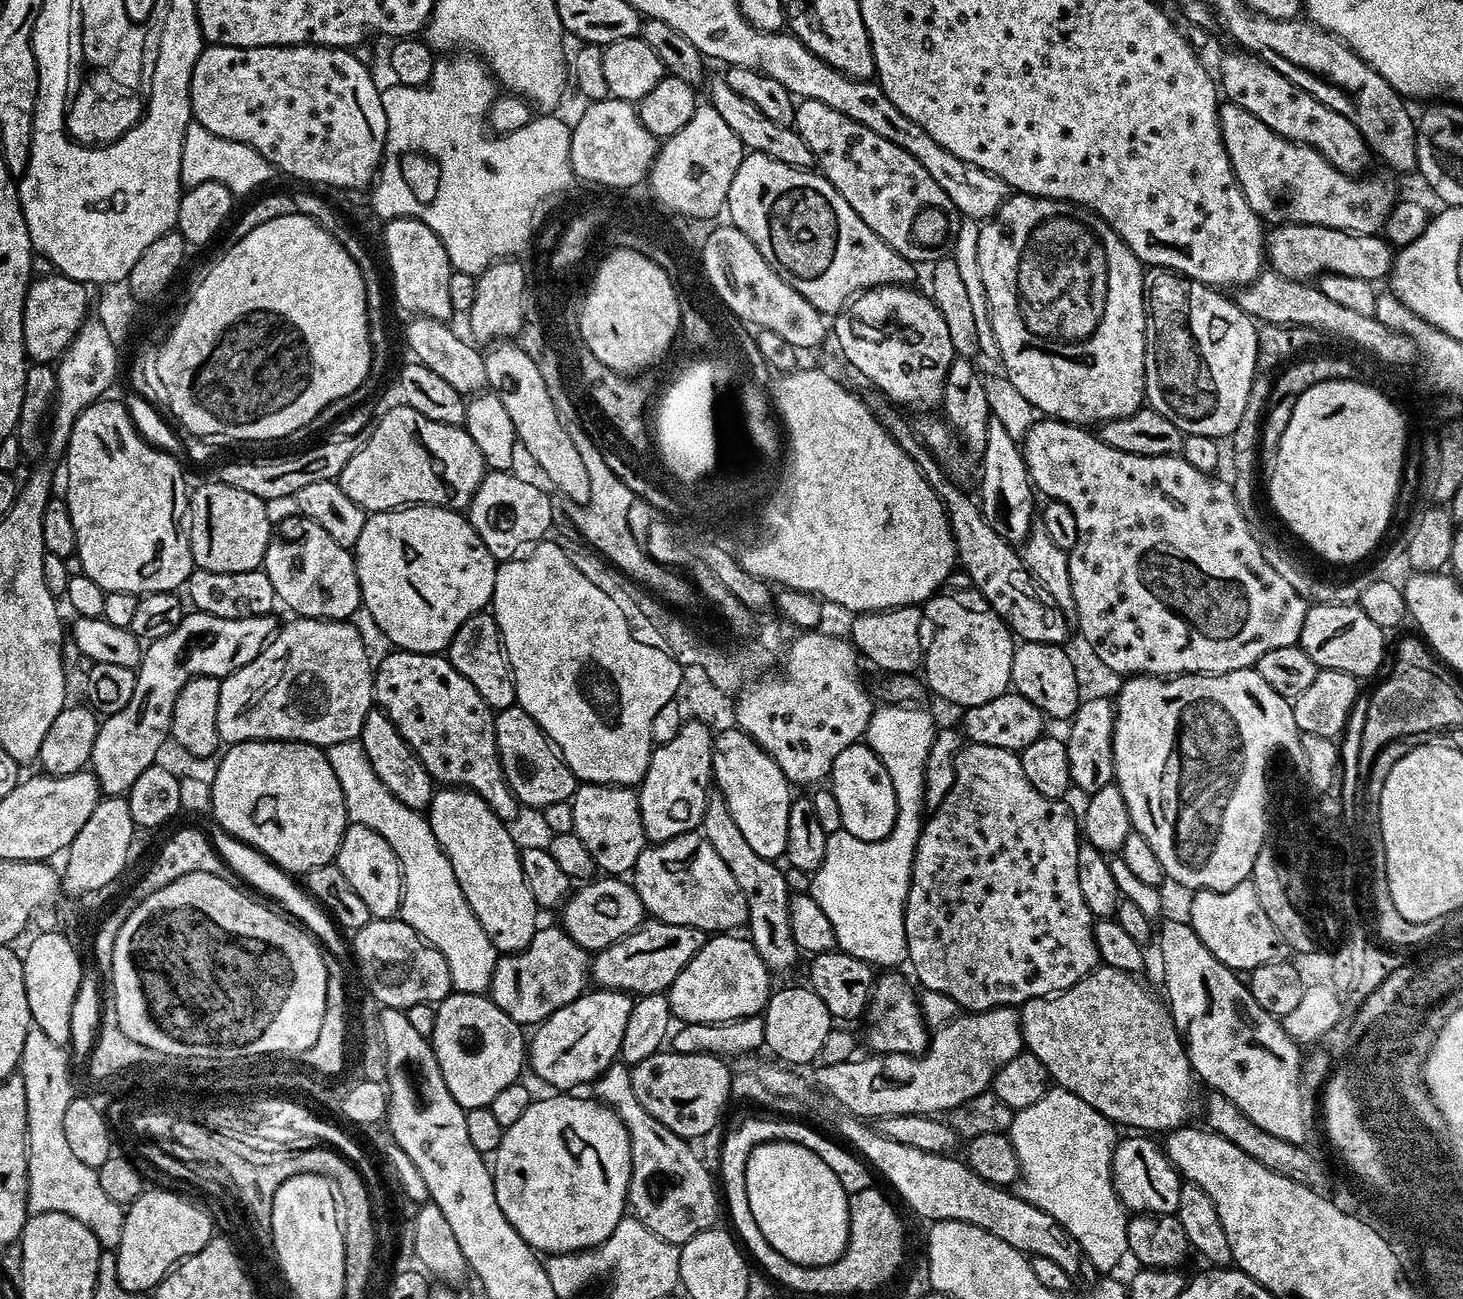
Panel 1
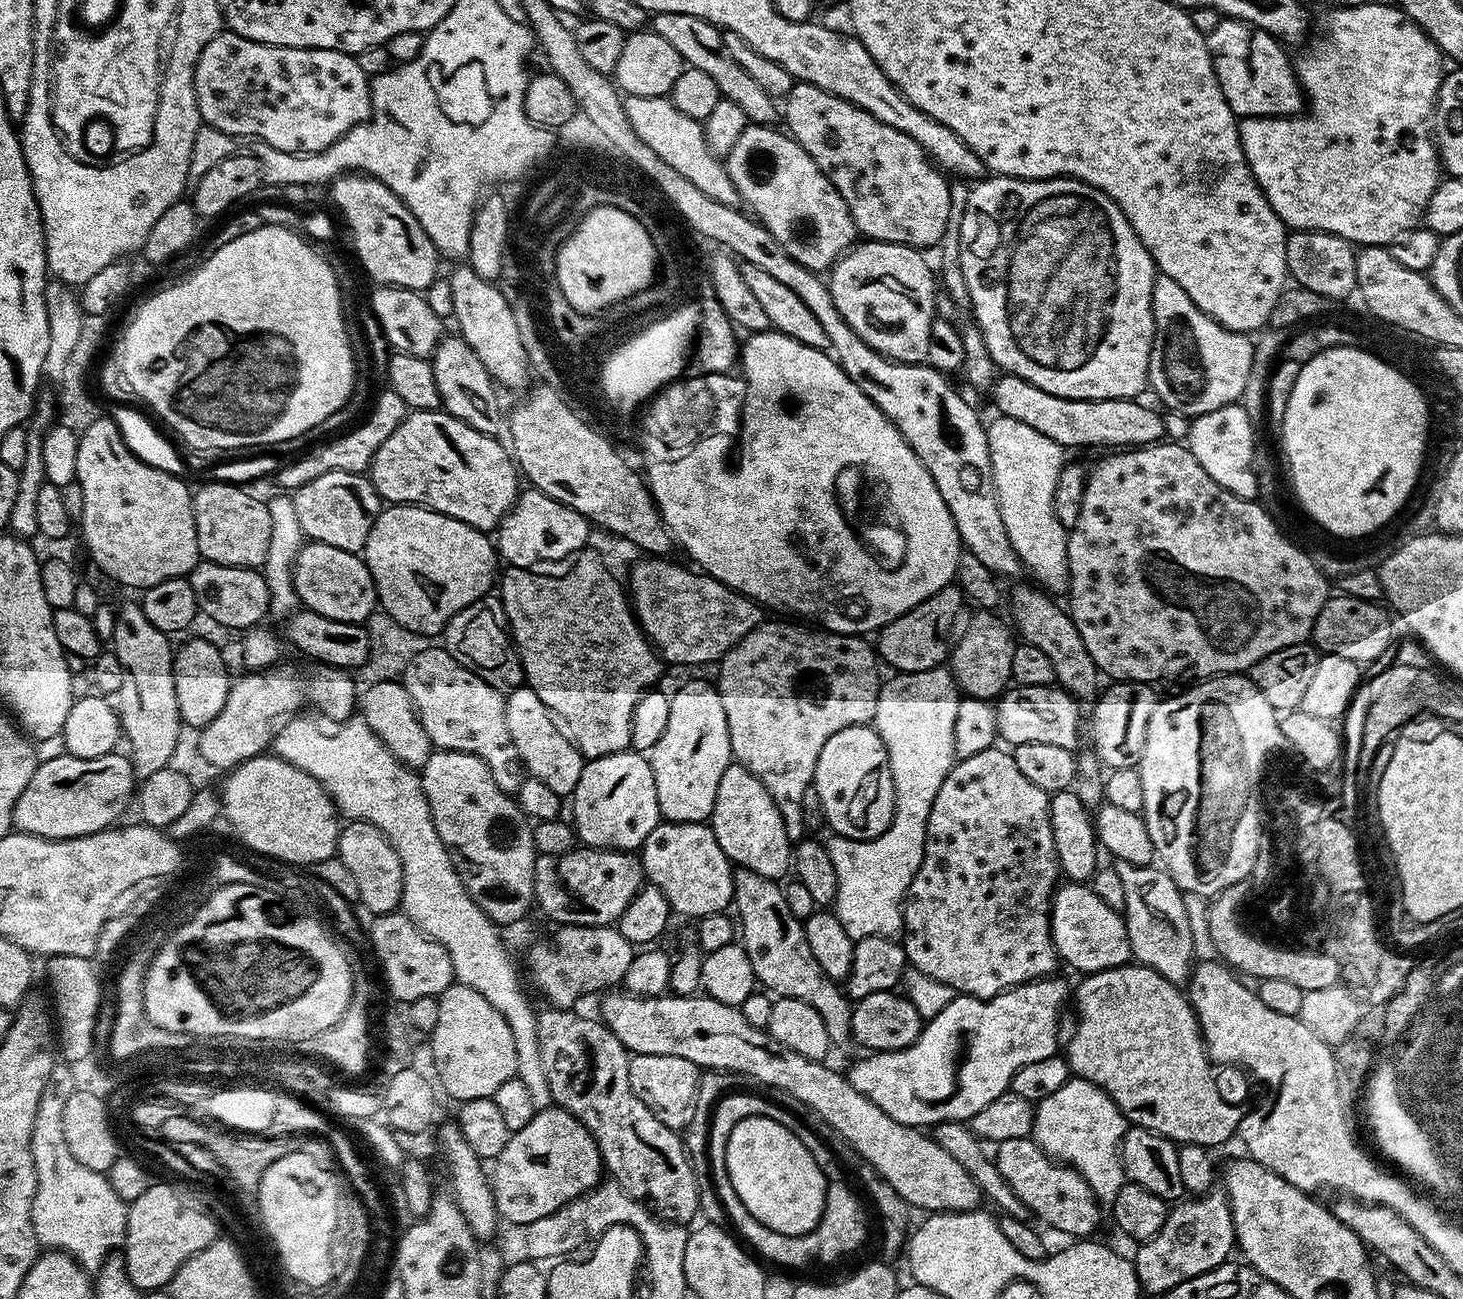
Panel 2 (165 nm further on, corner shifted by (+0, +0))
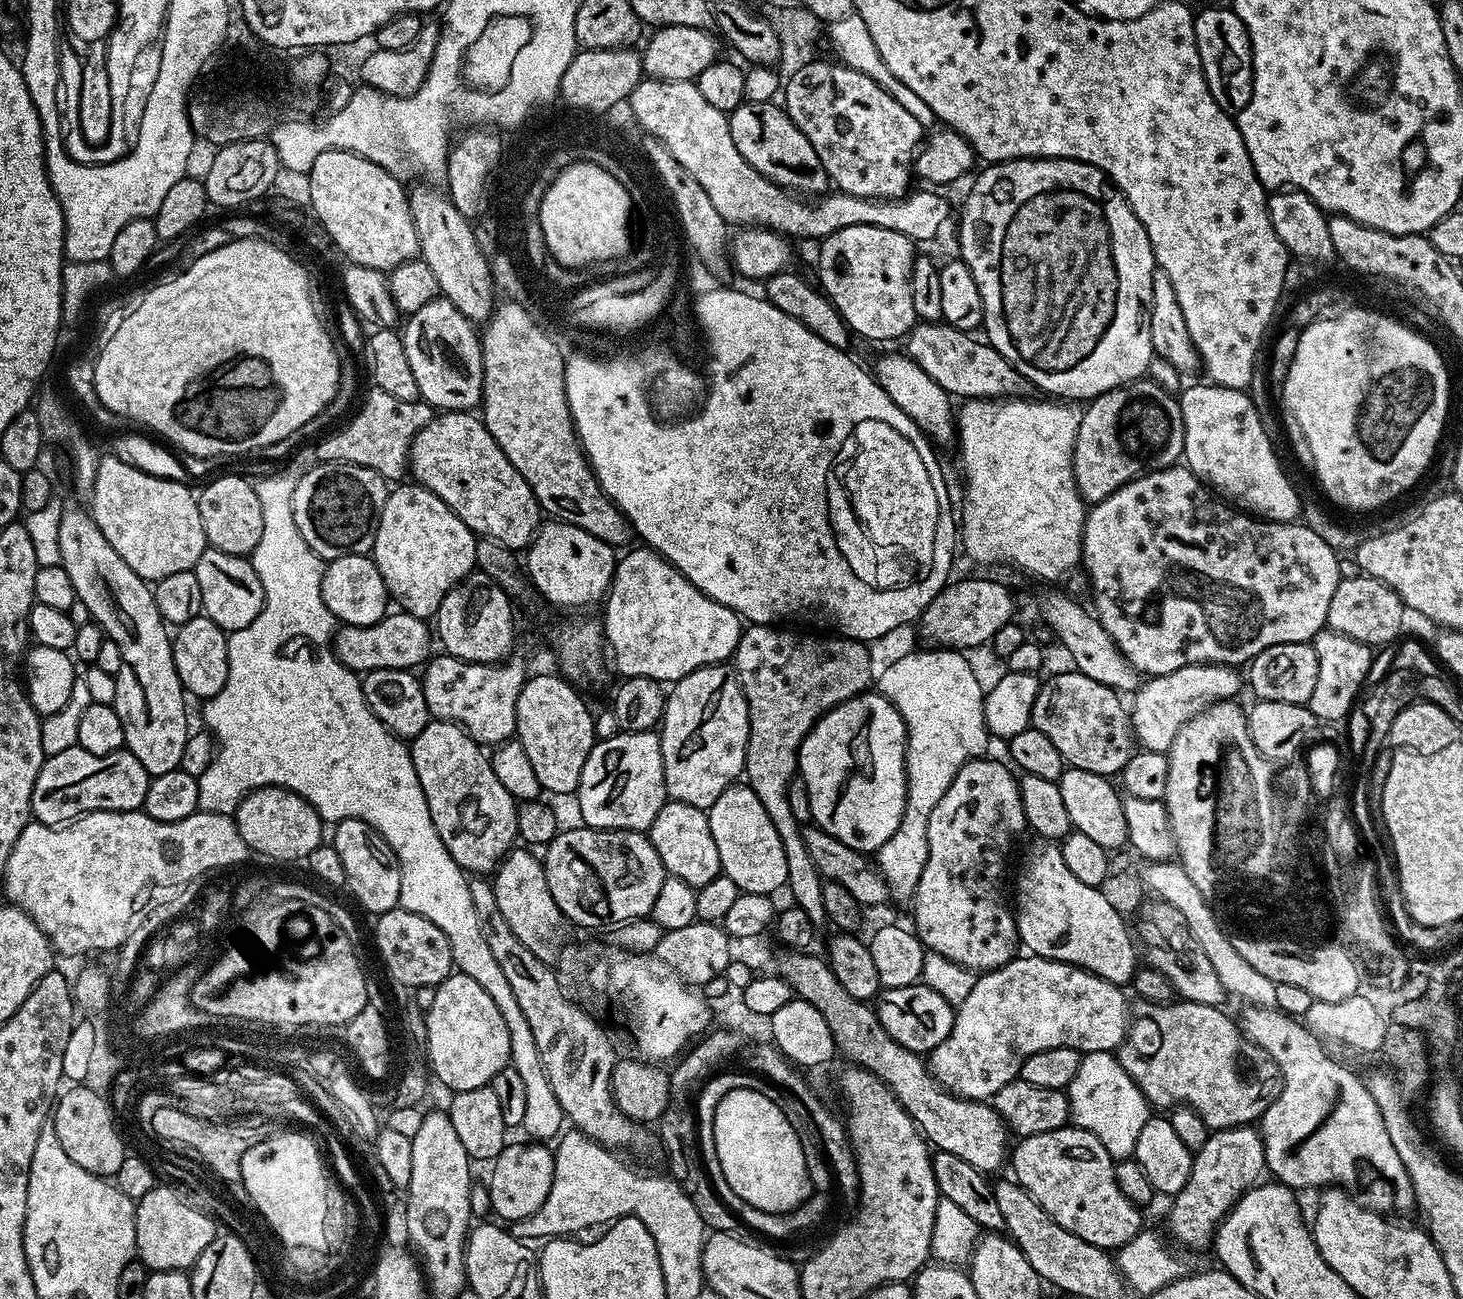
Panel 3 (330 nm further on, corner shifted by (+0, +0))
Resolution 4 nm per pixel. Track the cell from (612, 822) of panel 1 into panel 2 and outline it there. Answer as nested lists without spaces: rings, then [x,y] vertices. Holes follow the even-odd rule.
[[[635,750],[606,754],[597,760],[587,761],[582,770],[582,778],[578,778],[578,786],[571,794],[570,803],[570,820],[579,843],[590,848],[615,848],[622,852],[632,852],[644,845],[650,830],[654,830],[662,820],[654,786],[654,770],[648,765],[648,756]]]

